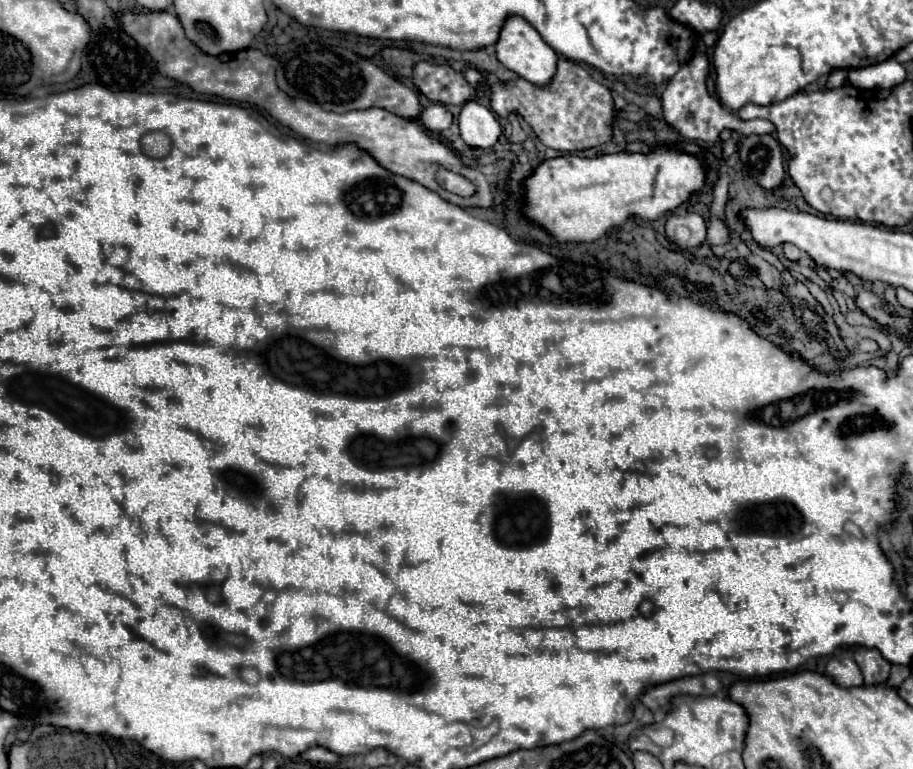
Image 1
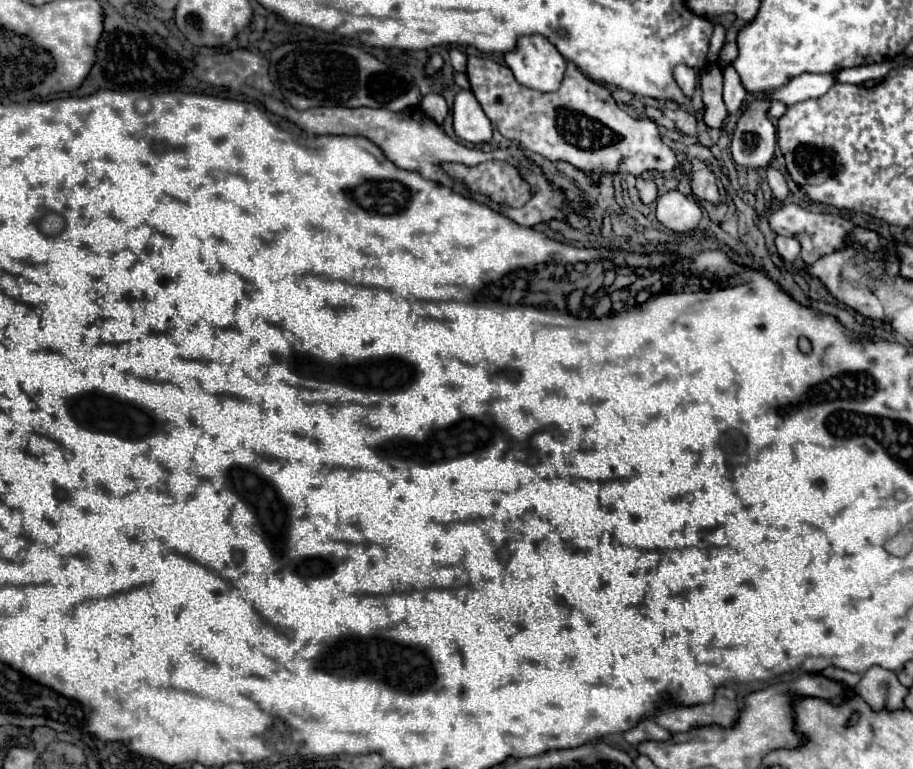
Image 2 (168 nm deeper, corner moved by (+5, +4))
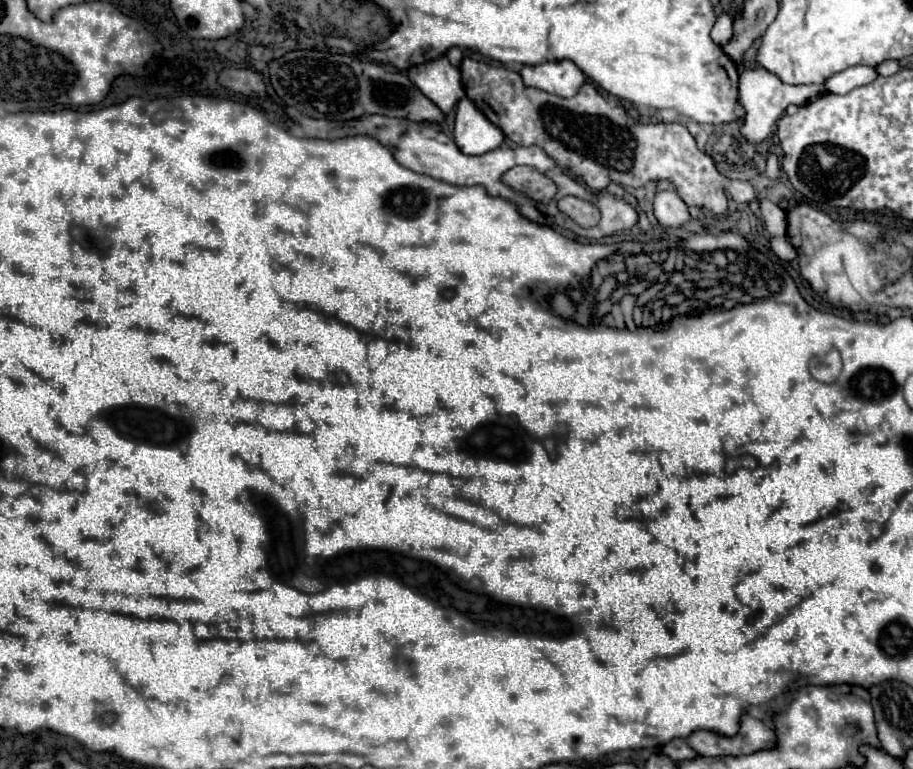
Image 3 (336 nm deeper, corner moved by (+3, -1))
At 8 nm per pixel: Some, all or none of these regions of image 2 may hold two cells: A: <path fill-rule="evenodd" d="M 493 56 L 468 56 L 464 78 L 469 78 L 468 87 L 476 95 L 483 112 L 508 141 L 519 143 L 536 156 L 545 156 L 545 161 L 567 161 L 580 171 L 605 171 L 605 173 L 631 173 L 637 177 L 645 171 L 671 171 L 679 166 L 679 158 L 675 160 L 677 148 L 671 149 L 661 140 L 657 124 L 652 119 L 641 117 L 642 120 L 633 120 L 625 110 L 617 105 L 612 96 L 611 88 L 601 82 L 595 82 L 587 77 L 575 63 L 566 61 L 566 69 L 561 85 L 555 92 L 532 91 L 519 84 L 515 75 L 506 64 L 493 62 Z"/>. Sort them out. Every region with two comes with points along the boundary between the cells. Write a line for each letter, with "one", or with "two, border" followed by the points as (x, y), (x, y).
A: one

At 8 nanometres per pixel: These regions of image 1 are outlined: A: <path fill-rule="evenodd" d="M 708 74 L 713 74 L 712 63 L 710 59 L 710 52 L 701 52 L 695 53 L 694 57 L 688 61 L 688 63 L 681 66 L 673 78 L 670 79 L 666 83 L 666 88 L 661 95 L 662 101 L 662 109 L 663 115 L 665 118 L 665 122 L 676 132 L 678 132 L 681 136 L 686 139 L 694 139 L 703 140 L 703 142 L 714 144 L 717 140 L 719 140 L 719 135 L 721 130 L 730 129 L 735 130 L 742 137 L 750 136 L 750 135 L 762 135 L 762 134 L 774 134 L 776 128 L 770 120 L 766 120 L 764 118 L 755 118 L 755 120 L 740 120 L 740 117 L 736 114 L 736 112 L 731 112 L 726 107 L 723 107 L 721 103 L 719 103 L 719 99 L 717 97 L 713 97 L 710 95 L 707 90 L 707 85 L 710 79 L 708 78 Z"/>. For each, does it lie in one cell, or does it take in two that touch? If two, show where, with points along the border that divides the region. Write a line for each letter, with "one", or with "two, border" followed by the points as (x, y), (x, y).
A: one

